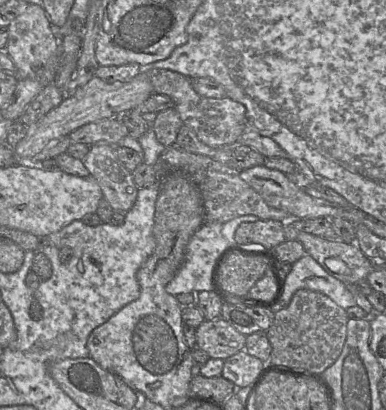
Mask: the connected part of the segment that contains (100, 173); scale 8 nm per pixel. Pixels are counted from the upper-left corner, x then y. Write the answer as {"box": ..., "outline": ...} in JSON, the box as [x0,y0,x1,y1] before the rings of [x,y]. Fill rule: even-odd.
{"box":[81,145,139,213],"outline":[[[91,145],[87,156],[81,161],[99,184],[103,198],[113,210],[126,213],[134,206],[139,188],[132,173],[119,160],[116,146]]]}

